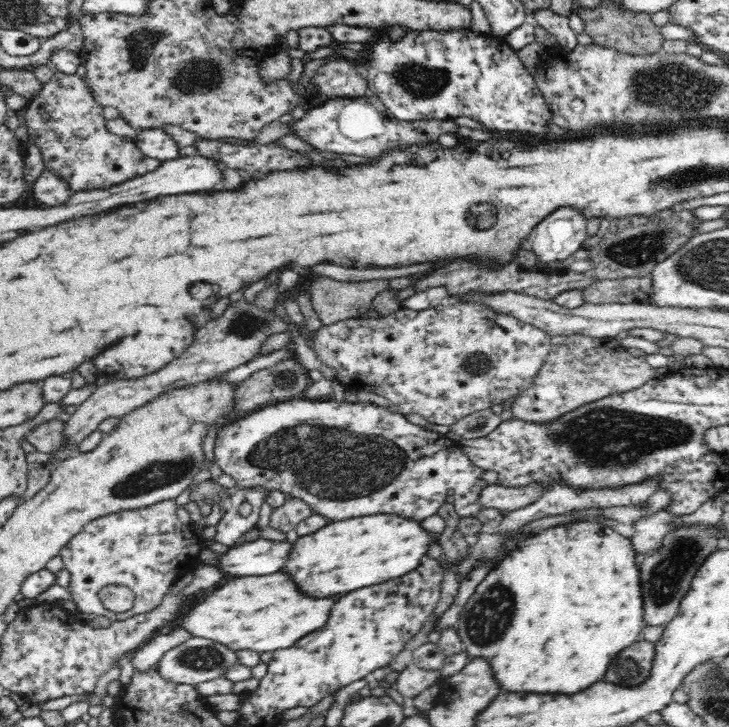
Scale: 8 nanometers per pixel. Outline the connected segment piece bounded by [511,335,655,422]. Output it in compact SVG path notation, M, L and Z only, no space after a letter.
M586 335L551 337L551 349L534 378L532 387L514 398L512 418L526 422L550 422L580 406L614 394L642 388L655 379L651 365L632 356L614 338Z

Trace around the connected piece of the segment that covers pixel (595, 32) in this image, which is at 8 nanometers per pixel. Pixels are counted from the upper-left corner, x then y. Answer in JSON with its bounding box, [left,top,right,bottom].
[576,1,665,56]

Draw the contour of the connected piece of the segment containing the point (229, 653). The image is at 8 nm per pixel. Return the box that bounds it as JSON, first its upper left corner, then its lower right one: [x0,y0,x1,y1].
[157,636,238,685]

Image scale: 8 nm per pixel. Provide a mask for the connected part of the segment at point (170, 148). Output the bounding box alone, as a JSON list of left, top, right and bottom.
[134,129,178,161]

